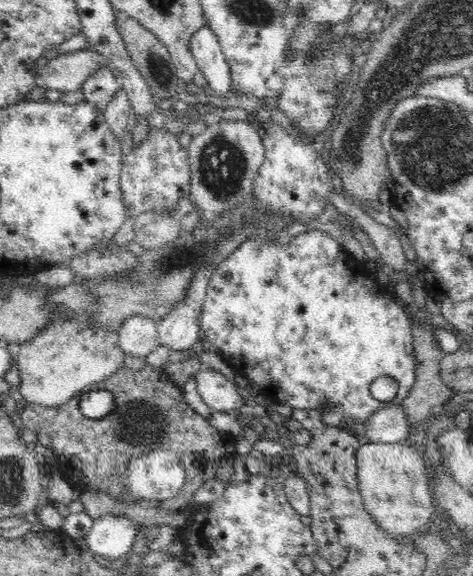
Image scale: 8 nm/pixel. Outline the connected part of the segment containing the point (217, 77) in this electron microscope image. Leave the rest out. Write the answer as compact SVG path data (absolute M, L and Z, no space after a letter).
M203 25L190 38L190 47L198 69L207 79L208 92L218 97L233 91L231 71L214 30Z

